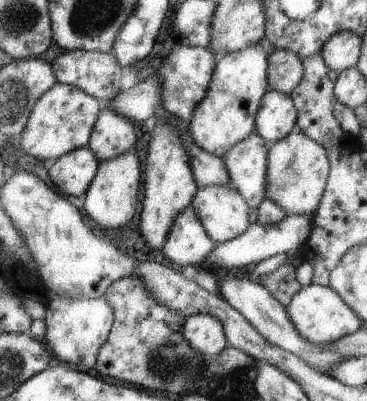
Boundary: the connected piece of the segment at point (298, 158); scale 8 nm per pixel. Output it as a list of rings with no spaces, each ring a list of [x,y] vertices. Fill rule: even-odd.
[[[294,130],[269,145],[264,198],[282,208],[287,215],[313,214],[321,200],[328,172],[329,161],[324,148],[317,141]]]

